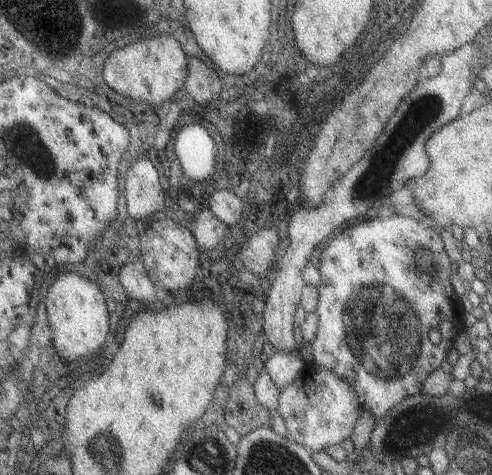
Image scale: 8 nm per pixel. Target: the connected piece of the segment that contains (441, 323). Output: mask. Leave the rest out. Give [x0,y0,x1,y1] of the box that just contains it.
[310,212,469,422]

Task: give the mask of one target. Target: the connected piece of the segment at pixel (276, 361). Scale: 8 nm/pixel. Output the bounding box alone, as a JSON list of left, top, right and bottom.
[263,350,304,390]

